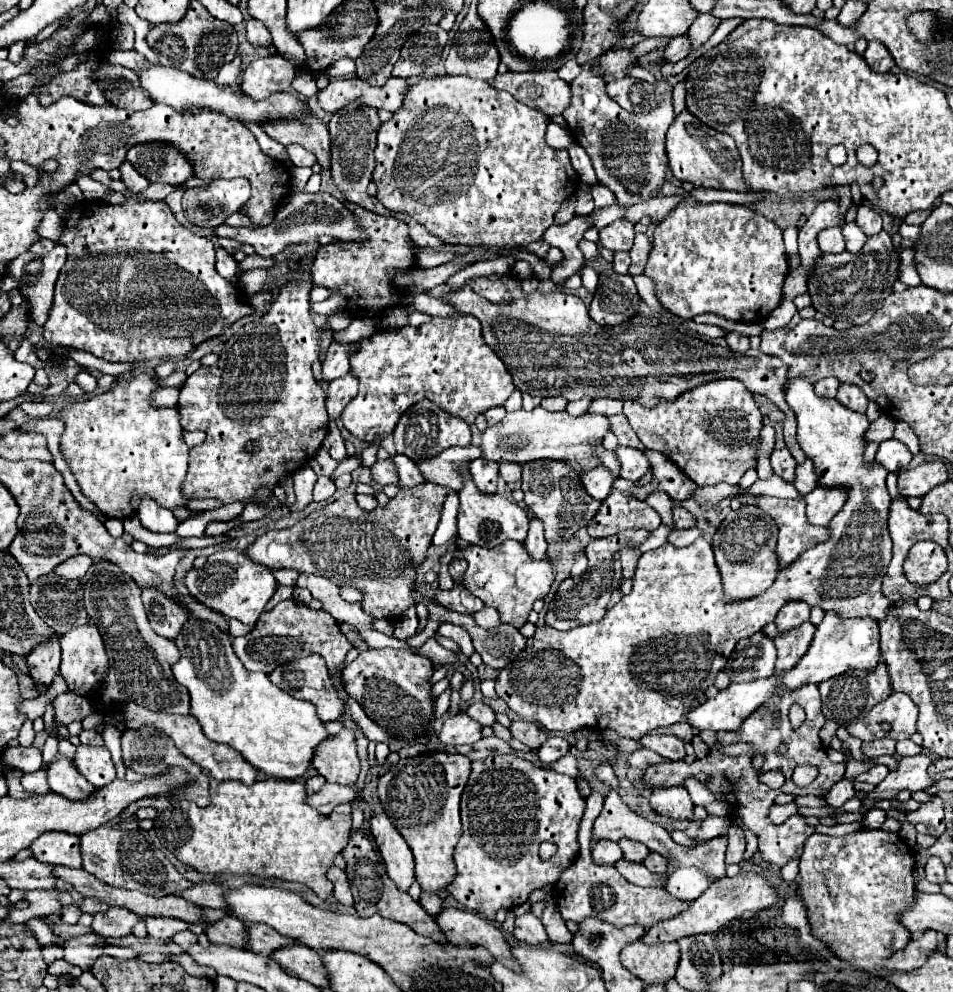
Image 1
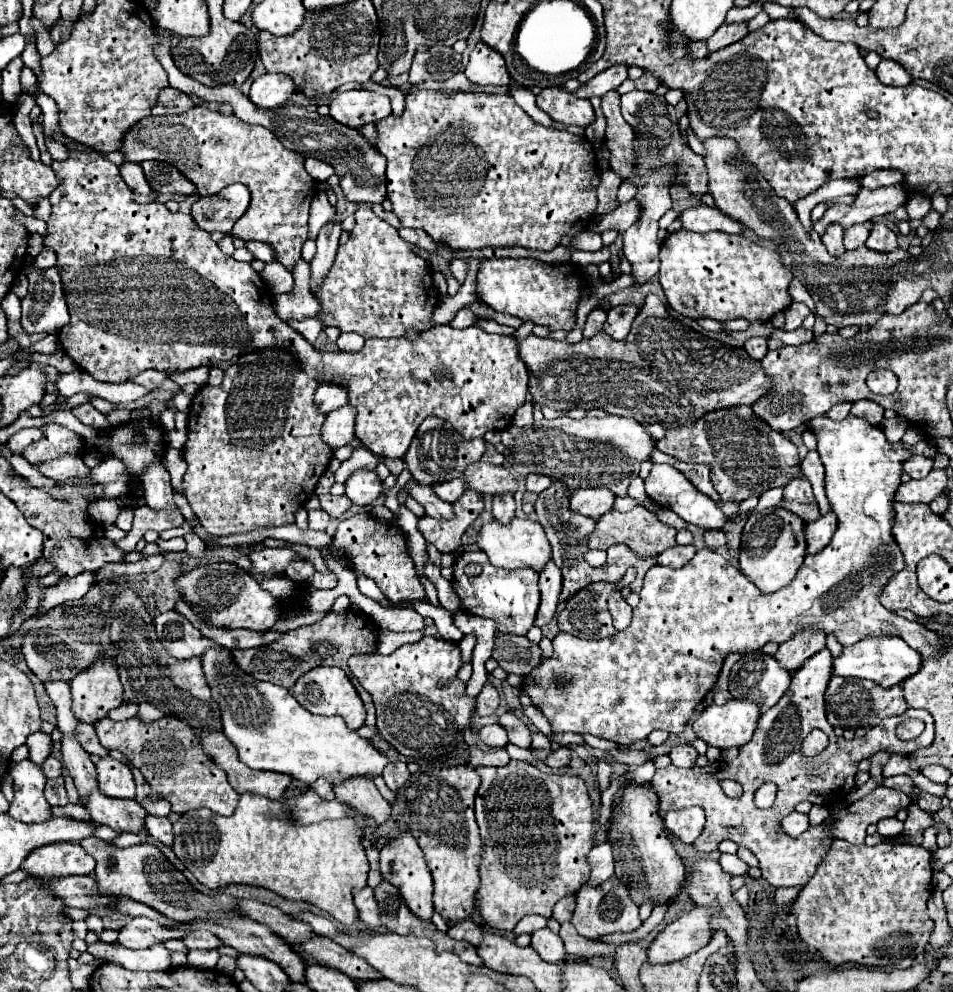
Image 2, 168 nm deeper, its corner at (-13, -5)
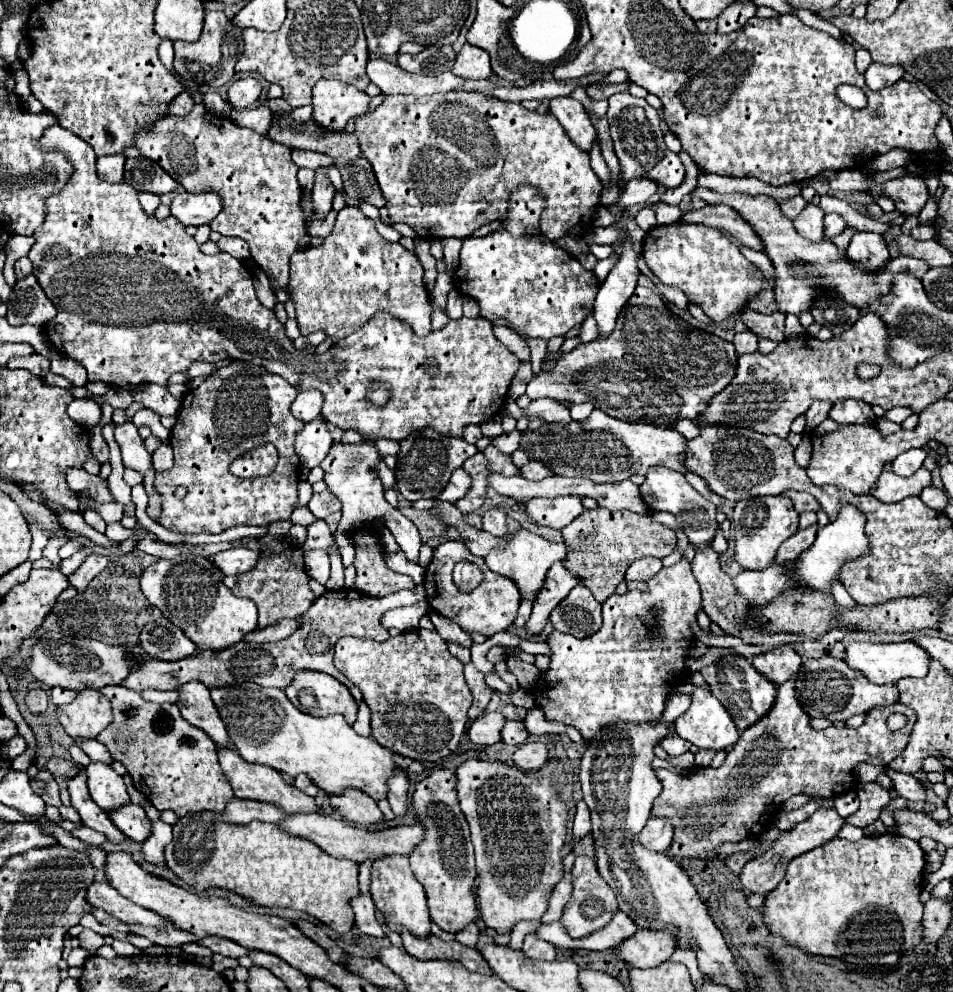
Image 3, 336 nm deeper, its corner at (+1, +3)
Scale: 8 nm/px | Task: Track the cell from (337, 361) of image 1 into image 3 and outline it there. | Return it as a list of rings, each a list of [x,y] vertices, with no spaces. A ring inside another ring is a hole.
[[[306,390],[300,392],[292,404],[292,414],[302,420],[302,422],[310,422],[314,418],[320,416],[320,408],[322,408],[322,394],[318,390]]]

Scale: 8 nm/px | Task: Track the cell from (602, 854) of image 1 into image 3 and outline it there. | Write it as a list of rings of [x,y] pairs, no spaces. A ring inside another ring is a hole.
[[[570,852],[570,854],[562,860],[564,876],[562,876],[560,884],[556,884],[556,888],[552,890],[548,910],[546,910],[544,916],[542,916],[542,924],[550,924],[550,922],[556,922],[556,920],[562,918],[562,910],[564,910],[564,906],[568,904],[570,894],[572,894],[572,874],[570,874],[570,868],[572,868],[574,860],[576,860],[576,854],[574,854],[574,852]]]

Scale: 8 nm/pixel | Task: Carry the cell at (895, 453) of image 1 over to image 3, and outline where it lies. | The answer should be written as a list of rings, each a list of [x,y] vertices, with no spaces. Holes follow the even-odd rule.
[[[914,448],[914,450],[908,450],[908,452],[902,452],[894,462],[894,472],[898,476],[912,476],[924,462],[926,458],[926,452],[922,448]]]

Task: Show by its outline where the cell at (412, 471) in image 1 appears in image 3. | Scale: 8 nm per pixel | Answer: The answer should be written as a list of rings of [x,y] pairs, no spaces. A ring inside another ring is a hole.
[[[460,468],[460,470],[452,472],[452,478],[450,478],[448,486],[440,494],[440,500],[446,500],[446,502],[452,502],[454,504],[454,500],[464,498],[464,494],[468,492],[470,486],[472,486],[472,478]]]

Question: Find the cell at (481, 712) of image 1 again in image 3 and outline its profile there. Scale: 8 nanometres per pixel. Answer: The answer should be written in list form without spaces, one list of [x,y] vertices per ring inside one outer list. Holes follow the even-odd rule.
[[[508,720],[506,726],[504,726],[504,730],[502,730],[502,740],[506,744],[512,744],[512,746],[524,744],[528,740],[528,736],[530,734],[528,734],[524,722],[512,722],[512,720]]]

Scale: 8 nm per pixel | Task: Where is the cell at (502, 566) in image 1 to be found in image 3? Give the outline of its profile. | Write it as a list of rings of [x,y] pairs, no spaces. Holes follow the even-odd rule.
[[[456,540],[444,542],[438,548],[434,548],[434,558],[428,564],[426,574],[424,574],[424,590],[426,590],[428,604],[434,612],[456,622],[464,632],[478,632],[484,636],[494,636],[496,632],[508,630],[512,626],[516,612],[518,612],[518,606],[520,606],[520,592],[518,592],[516,584],[510,578],[504,578],[504,576],[492,572],[484,564],[482,558],[472,556],[470,550],[464,546],[464,542],[456,542]],[[462,560],[478,564],[484,572],[482,584],[470,594],[462,594],[456,588],[456,584],[452,582],[452,568],[454,568],[454,564],[458,564]]]

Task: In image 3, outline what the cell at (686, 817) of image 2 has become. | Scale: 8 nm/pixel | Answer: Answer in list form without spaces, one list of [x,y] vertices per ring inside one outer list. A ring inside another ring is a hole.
[[[650,818],[646,828],[642,828],[638,840],[644,844],[644,848],[652,852],[666,852],[674,836],[672,826],[666,822],[666,818]]]

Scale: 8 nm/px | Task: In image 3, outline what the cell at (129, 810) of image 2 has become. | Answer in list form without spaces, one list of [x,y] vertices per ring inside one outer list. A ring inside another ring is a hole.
[[[128,804],[128,806],[122,806],[114,812],[110,812],[108,816],[116,824],[116,828],[122,830],[124,836],[128,836],[130,840],[144,842],[152,834],[152,822],[148,820],[142,806]]]

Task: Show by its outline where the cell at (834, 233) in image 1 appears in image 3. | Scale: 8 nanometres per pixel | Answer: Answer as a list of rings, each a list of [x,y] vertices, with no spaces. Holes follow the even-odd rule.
[[[808,204],[808,208],[804,208],[804,212],[800,212],[800,216],[796,216],[794,228],[800,236],[804,236],[812,242],[820,242],[824,238],[822,218],[824,218],[822,208],[814,206],[814,204]]]

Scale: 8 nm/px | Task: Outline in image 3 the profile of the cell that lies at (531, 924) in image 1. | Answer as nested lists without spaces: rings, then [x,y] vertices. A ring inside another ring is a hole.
[[[528,934],[524,938],[524,946],[522,946],[524,956],[532,958],[532,960],[544,960],[544,962],[552,962],[556,960],[556,950],[550,942],[538,940],[534,934]]]

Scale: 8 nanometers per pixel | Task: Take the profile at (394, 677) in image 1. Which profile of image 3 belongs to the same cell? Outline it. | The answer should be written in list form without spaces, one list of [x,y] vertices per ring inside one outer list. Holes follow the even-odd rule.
[[[412,630],[386,642],[348,636],[334,646],[334,666],[362,690],[364,702],[372,710],[372,736],[378,744],[418,762],[442,762],[458,748],[468,722],[466,714],[472,704],[472,692],[464,680],[464,664],[448,652],[438,632]]]

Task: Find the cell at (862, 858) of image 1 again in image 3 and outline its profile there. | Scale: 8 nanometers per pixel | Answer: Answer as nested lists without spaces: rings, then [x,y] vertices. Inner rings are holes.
[[[882,834],[882,836],[864,836],[858,842],[850,842],[850,840],[830,840],[824,846],[818,846],[816,850],[810,850],[808,854],[802,854],[798,858],[794,858],[784,874],[784,880],[766,894],[764,898],[764,910],[762,910],[762,918],[764,924],[768,926],[768,930],[776,936],[782,936],[790,946],[800,948],[806,954],[814,954],[814,956],[830,956],[830,958],[838,958],[842,962],[852,962],[852,964],[860,964],[860,966],[894,966],[898,962],[898,958],[902,956],[902,950],[906,950],[906,946],[916,946],[920,942],[920,924],[922,924],[922,912],[924,912],[924,904],[920,902],[920,892],[922,892],[922,872],[926,866],[926,856],[924,850],[920,848],[920,844],[916,840],[904,838],[900,834]]]

